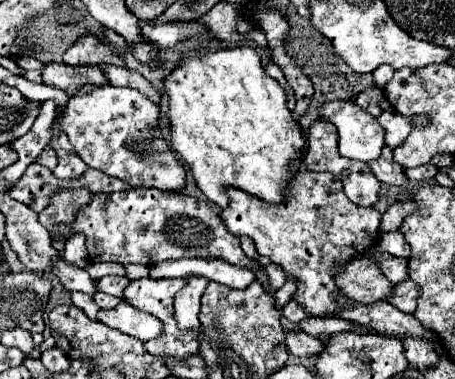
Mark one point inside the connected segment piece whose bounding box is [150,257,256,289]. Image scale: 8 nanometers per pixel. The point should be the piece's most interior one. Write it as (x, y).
(232, 276)

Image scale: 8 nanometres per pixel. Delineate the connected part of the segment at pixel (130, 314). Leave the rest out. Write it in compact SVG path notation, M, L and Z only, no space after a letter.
M124 301L114 309L108 309L108 311L100 309L96 315L96 321L108 325L110 329L118 329L120 333L126 333L130 337L136 337L140 341L154 339L158 337L158 331L162 331L162 323L158 323L158 319L130 307Z

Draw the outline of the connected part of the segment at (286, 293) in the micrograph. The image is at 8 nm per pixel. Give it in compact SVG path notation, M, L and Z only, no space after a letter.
M288 279L288 281L284 283L284 287L274 295L278 309L282 309L282 307L292 299L292 291L294 291L294 283L290 283L290 279Z

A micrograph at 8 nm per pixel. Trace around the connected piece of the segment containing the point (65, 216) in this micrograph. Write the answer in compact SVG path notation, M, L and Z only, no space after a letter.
M72 189L72 191L58 191L52 201L50 207L46 207L40 215L38 221L52 231L52 227L62 225L62 223L72 223L74 221L74 213L78 209L82 209L84 205L90 203L90 193L86 189Z

